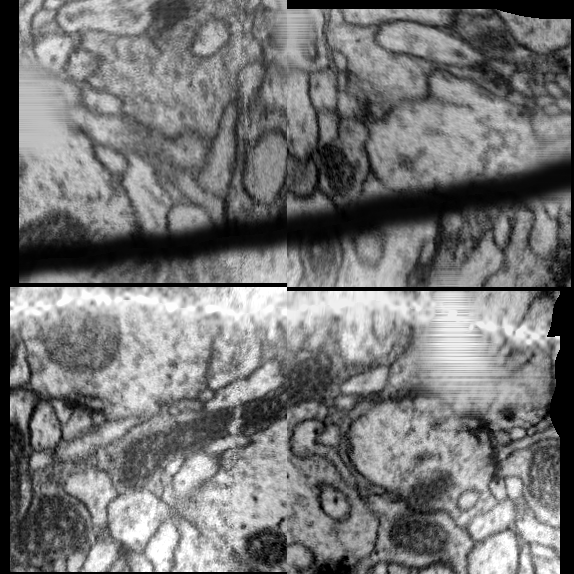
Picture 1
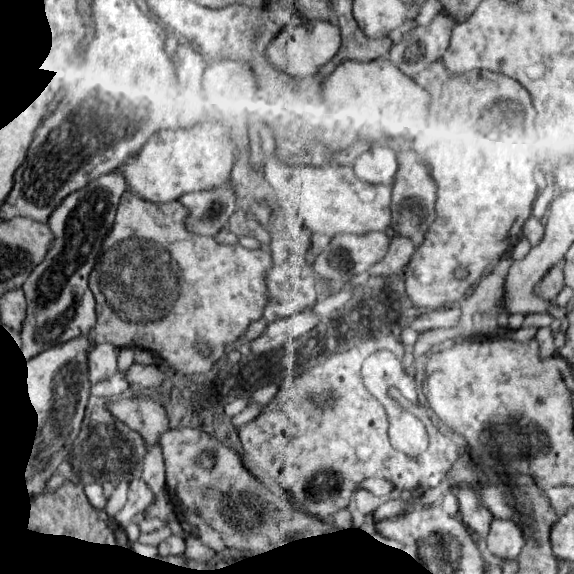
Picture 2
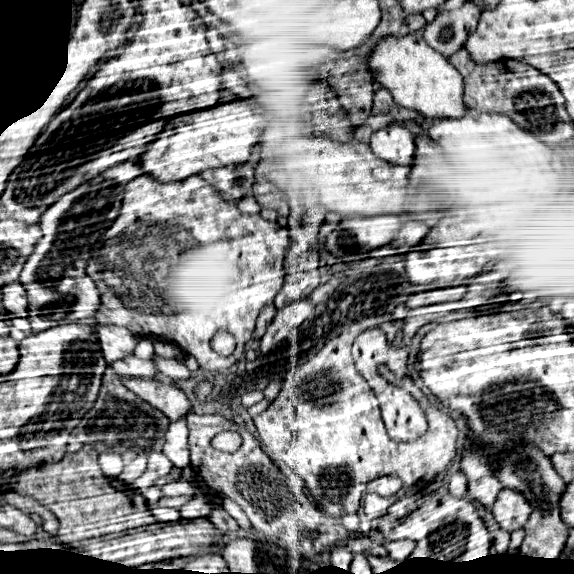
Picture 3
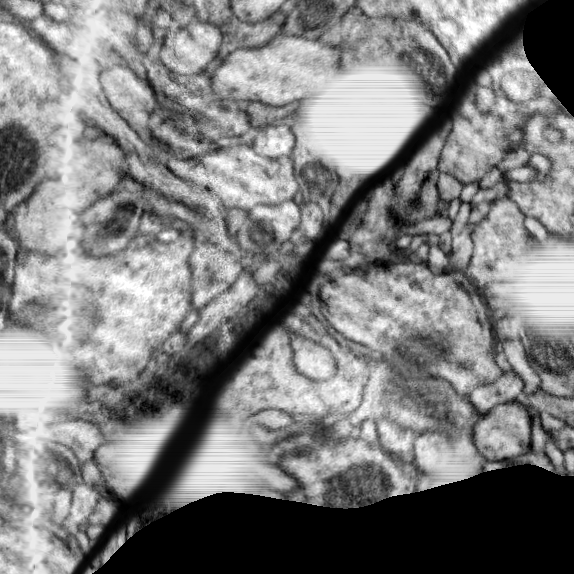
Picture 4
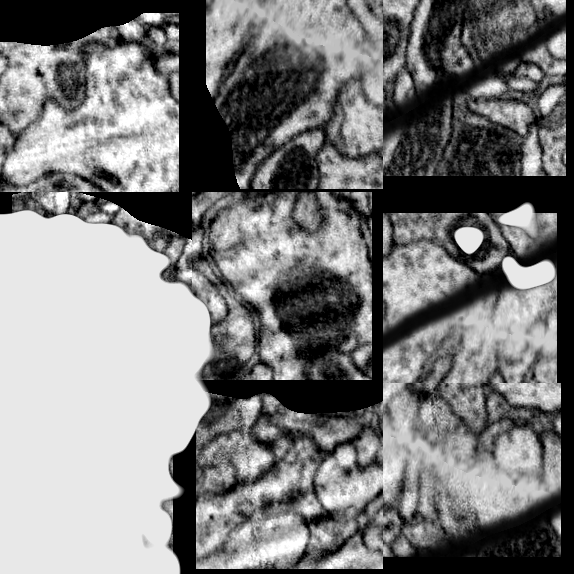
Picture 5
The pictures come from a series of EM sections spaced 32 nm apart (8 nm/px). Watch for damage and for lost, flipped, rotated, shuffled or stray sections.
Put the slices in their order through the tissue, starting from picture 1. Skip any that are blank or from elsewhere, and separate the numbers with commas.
1, 4, 2, 3, 5

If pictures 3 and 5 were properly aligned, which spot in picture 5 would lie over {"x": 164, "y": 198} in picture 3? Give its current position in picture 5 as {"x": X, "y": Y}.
{"x": 351, "y": 177}

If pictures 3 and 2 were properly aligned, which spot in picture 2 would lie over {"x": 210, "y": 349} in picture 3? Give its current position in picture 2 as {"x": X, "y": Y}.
{"x": 188, "y": 353}

